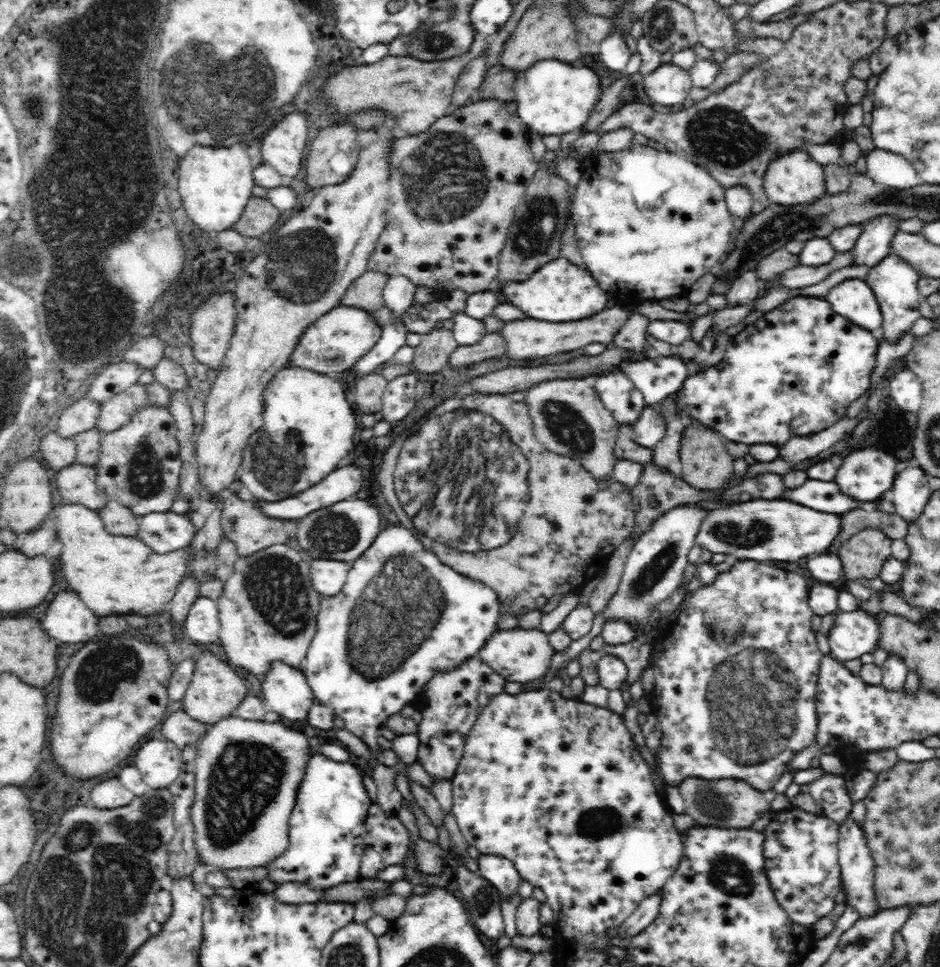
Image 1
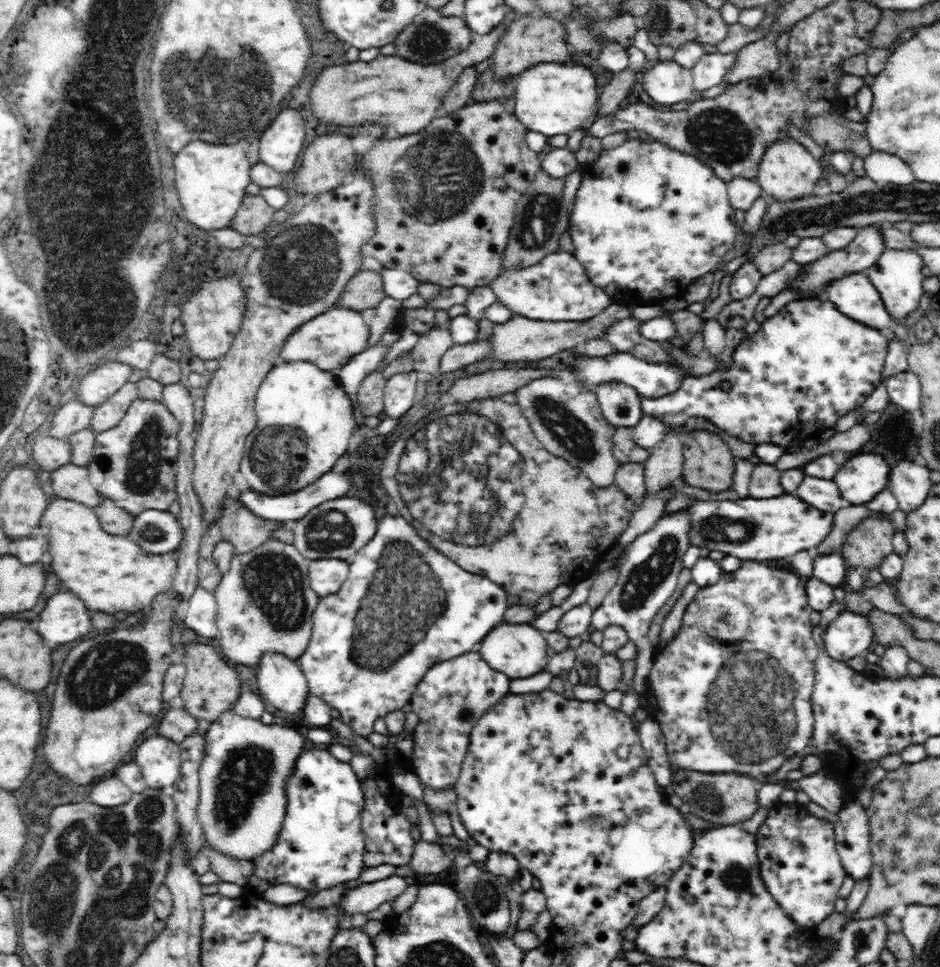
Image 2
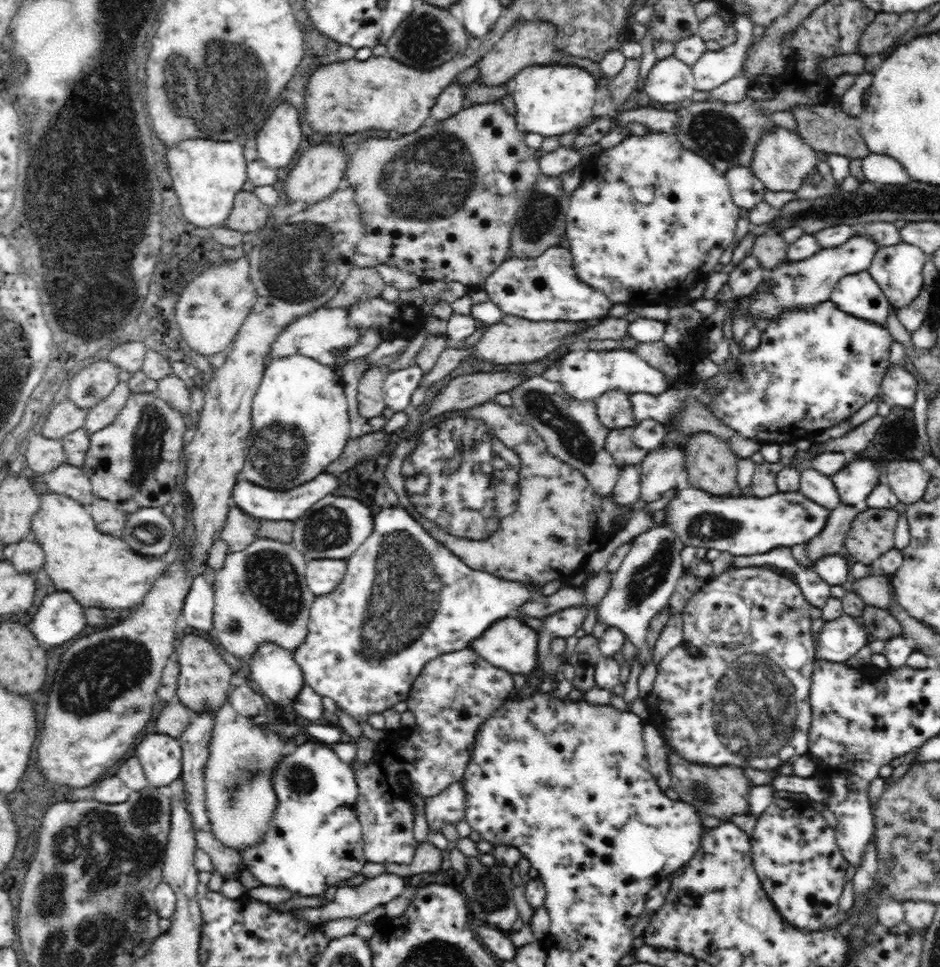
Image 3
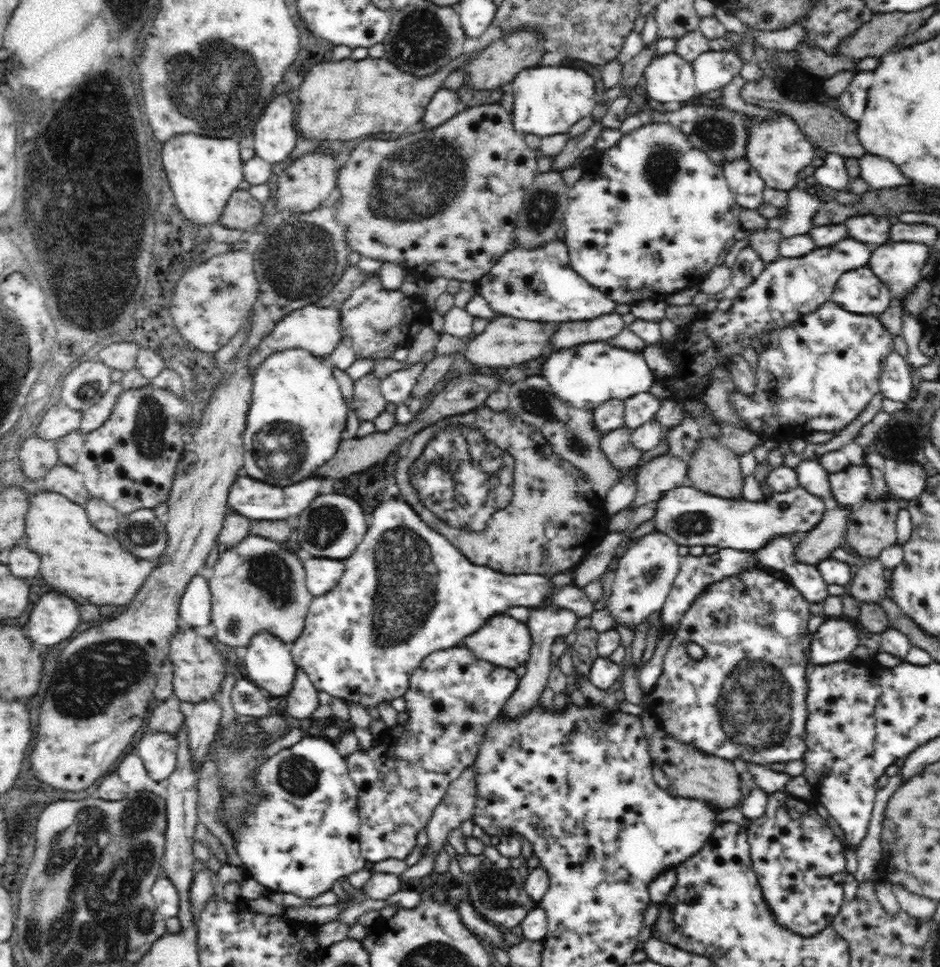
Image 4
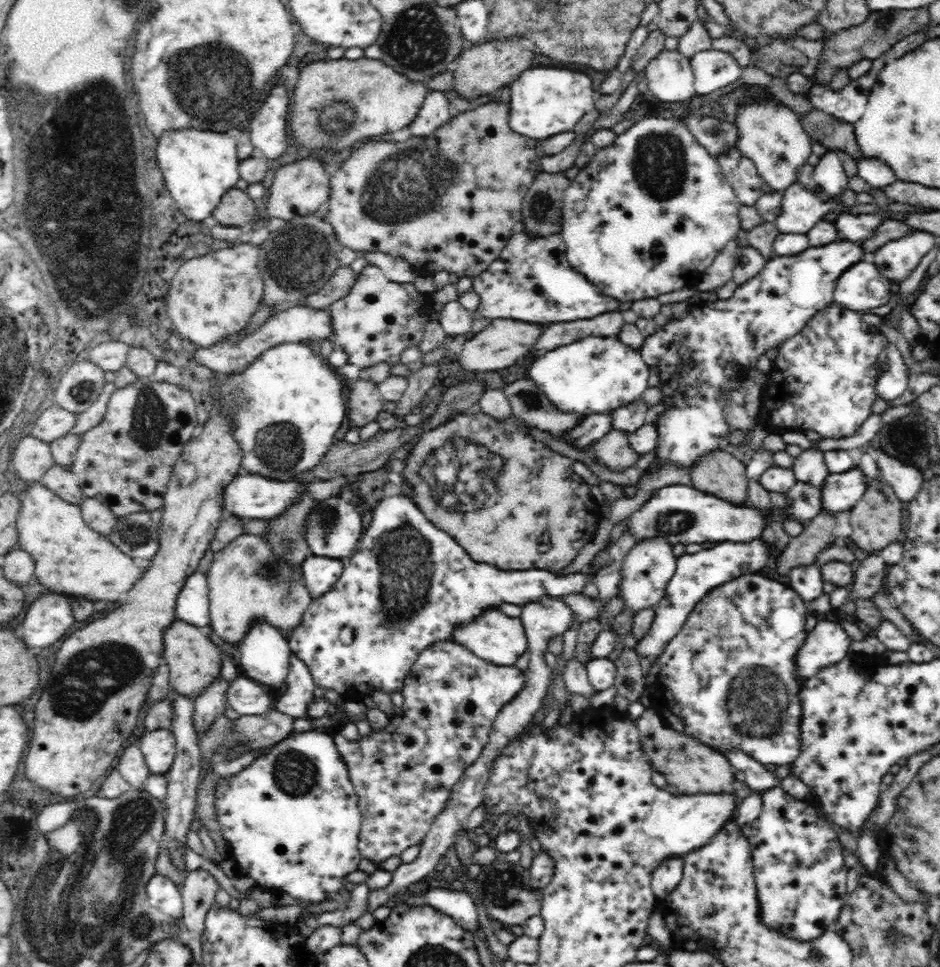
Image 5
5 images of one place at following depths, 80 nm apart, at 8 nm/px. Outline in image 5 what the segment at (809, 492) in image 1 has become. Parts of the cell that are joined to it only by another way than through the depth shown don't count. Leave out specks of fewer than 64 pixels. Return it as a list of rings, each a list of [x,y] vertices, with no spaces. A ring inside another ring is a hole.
[[[806,450],[798,456],[792,464],[796,480],[814,485],[821,490],[825,483],[826,476],[829,475],[828,467],[824,462],[823,452],[820,450]]]

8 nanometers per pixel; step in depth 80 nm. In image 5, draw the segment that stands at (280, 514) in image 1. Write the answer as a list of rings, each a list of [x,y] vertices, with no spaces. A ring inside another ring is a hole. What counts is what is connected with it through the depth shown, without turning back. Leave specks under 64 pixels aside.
[[[256,474],[237,475],[224,487],[223,510],[225,515],[238,516],[244,520],[270,520],[272,516],[278,516],[284,512],[284,504],[288,504],[288,500],[294,500],[292,504],[296,504],[299,494],[305,489],[305,486],[301,486],[302,483],[304,482],[300,481],[300,488],[296,490],[298,482],[276,482]]]

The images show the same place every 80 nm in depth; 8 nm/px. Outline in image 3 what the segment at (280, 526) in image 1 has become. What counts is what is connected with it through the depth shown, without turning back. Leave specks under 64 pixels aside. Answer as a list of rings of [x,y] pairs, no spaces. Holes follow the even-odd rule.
[[[234,505],[229,508],[226,522],[220,531],[221,540],[228,545],[230,552],[241,551],[260,538],[257,530],[261,527],[261,522],[261,519],[254,519]]]

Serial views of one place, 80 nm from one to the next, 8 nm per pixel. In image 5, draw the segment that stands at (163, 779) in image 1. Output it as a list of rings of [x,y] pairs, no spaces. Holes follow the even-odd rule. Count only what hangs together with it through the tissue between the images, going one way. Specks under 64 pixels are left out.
[[[168,729],[146,730],[136,743],[152,775],[164,775],[170,770],[176,754],[173,731]]]

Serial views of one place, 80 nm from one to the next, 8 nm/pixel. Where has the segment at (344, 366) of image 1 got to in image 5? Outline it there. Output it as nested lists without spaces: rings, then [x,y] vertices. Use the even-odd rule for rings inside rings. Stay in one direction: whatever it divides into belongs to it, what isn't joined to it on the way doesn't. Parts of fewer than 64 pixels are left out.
[[[297,305],[294,308],[288,308],[284,312],[278,312],[274,316],[268,318],[266,324],[256,330],[254,334],[248,334],[244,340],[239,340],[239,336],[232,336],[228,342],[216,344],[212,348],[198,348],[195,360],[202,366],[208,366],[215,374],[233,373],[240,374],[248,368],[248,364],[252,360],[256,360],[258,356],[266,352],[269,348],[274,348],[280,344],[305,344],[314,343],[314,345],[322,345],[323,341],[332,338],[332,315],[328,309],[314,309],[307,305]]]

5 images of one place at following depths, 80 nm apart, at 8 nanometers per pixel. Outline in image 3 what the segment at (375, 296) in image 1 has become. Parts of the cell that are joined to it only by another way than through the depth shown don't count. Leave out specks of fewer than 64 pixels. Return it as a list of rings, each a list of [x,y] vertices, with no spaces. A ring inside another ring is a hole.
[[[352,267],[344,284],[339,291],[328,302],[327,307],[331,308],[352,308],[360,300],[360,296],[367,292],[367,296],[381,296],[384,290],[384,281],[376,268]]]

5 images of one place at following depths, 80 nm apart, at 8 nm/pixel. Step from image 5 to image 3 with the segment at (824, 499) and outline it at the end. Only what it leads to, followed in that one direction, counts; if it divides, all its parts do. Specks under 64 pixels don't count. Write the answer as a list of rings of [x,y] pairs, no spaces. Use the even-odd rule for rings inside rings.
[[[862,458],[846,464],[838,474],[832,476],[837,494],[844,505],[860,507],[870,493],[883,480],[884,474],[878,470],[876,459]],[[860,504],[860,506],[858,506]]]

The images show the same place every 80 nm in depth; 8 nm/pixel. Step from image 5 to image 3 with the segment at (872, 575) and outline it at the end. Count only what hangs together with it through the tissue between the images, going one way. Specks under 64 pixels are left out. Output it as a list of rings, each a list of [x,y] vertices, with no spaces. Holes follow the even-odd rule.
[[[887,576],[865,577],[852,581],[852,591],[864,599],[867,605],[872,605],[885,611],[895,604],[891,583]]]

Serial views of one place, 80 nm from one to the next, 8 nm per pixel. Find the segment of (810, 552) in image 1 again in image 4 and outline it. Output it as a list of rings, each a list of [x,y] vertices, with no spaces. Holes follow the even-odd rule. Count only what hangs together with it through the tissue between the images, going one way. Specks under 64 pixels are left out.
[[[691,484],[673,488],[658,499],[656,530],[673,538],[680,546],[718,546],[738,551],[759,551],[776,537],[809,533],[817,527],[826,506],[822,499],[797,486],[788,492],[772,492],[764,500],[749,501],[741,496],[716,498],[696,490]]]

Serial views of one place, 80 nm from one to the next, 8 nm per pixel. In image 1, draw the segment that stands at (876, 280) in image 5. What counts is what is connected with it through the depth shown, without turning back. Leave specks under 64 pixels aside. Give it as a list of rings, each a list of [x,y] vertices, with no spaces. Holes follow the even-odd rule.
[[[847,279],[824,295],[833,312],[860,328],[868,329],[877,339],[883,334],[883,314],[866,280]]]

